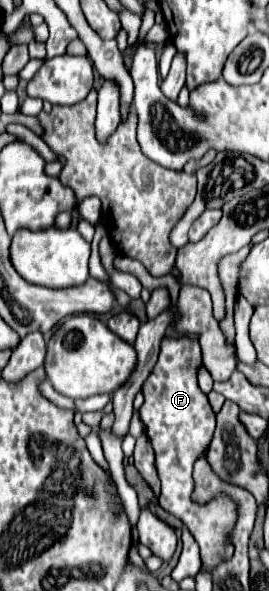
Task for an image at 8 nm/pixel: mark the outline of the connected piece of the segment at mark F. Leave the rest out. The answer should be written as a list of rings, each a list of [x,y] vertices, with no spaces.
[[[186,336],[164,338],[158,362],[142,386],[144,404],[140,406],[140,418],[146,426],[146,436],[150,438],[156,454],[156,470],[162,482],[158,502],[166,512],[184,522],[184,526],[190,530],[200,546],[202,562],[212,568],[220,560],[230,558],[234,552],[234,546],[228,542],[226,536],[236,522],[236,504],[228,496],[216,496],[204,506],[198,506],[190,500],[194,488],[192,466],[196,458],[210,446],[216,426],[216,416],[208,404],[208,398],[198,388],[196,368],[200,364],[202,354],[198,348],[198,340]]]

